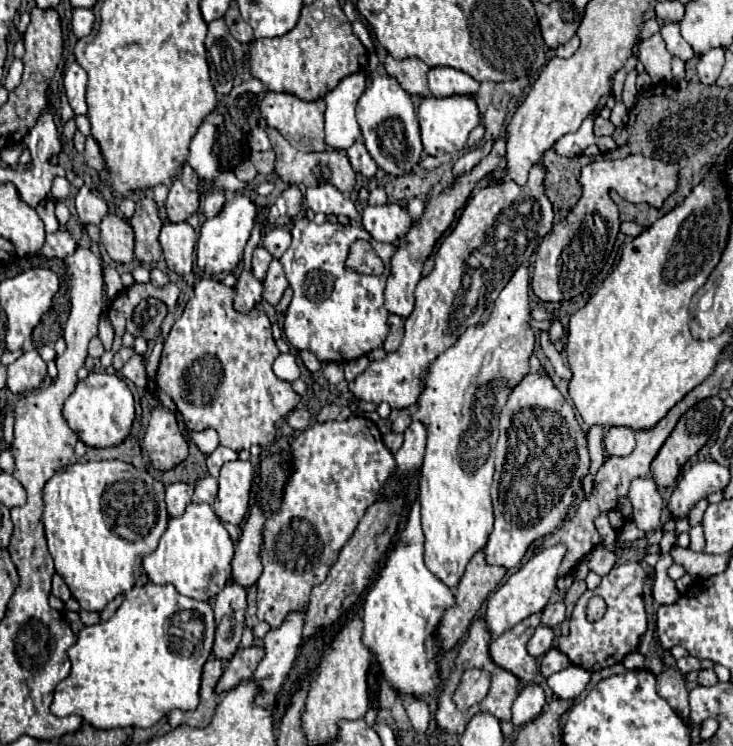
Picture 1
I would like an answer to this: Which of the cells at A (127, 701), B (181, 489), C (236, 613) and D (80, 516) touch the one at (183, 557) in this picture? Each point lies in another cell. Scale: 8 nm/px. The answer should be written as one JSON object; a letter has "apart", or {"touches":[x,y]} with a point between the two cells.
{"A":{"touches":[179,591]},"B":{"touches":[183,512]},"C":{"touches":[221,590]},"D":{"touches":[156,545]}}

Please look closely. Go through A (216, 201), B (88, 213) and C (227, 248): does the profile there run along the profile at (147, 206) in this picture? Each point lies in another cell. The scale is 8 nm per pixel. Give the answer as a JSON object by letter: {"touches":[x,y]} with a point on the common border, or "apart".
{"A":"apart","B":"apart","C":"apart"}

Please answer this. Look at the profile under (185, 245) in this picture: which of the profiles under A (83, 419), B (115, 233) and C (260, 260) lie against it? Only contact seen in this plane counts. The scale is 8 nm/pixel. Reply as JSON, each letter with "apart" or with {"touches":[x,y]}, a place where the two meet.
{"A":"apart","B":"apart","C":"apart"}

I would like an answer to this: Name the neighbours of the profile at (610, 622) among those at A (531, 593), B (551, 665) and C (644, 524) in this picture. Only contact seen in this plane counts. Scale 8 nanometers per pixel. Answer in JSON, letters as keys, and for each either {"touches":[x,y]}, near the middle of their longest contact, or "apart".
{"A":"apart","B":{"touches":[563,653]},"C":"apart"}

